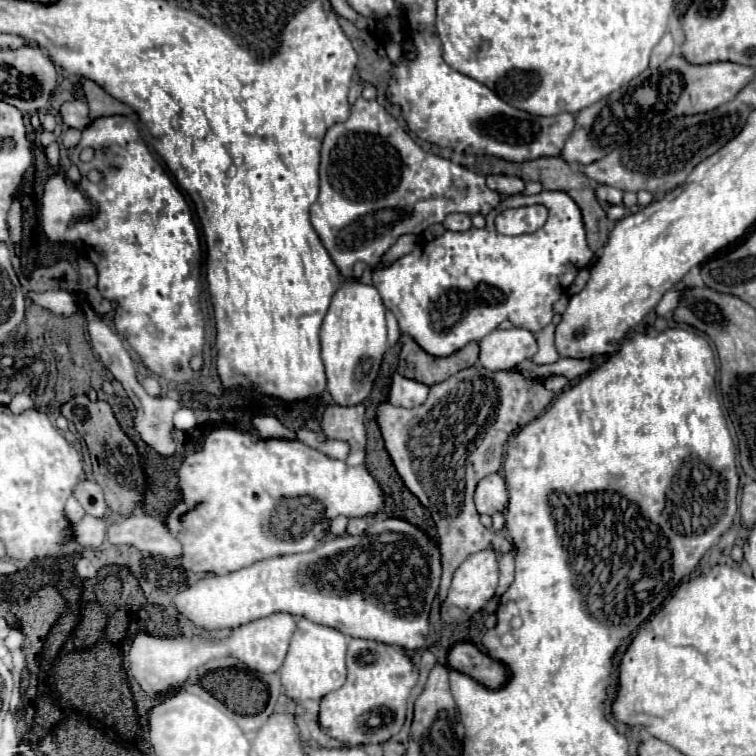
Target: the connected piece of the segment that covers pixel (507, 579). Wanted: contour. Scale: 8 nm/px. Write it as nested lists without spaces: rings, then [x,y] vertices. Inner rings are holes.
[[[515,551],[505,553],[499,557],[499,583],[497,583],[497,595],[503,595],[511,581],[513,581],[513,571],[515,571]]]

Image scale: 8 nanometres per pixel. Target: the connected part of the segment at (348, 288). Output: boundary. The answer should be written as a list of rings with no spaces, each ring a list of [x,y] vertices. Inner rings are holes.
[[[345,281],[323,319],[321,331],[321,359],[327,373],[327,391],[337,405],[355,407],[363,403],[377,377],[383,353],[387,349],[387,325],[385,325],[385,305],[373,285]]]

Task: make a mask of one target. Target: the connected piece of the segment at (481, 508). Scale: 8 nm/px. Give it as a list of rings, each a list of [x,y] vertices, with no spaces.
[[[493,473],[485,477],[475,491],[475,505],[477,511],[483,515],[493,515],[493,513],[503,513],[507,509],[507,489],[505,489],[505,479],[499,473]]]

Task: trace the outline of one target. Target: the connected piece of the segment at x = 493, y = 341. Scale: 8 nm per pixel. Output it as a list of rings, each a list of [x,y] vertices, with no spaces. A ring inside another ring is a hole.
[[[519,327],[495,329],[479,341],[479,347],[479,363],[485,369],[499,371],[513,369],[521,361],[531,359],[537,353],[537,339],[531,331]]]

